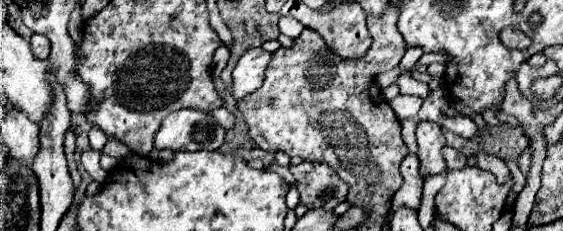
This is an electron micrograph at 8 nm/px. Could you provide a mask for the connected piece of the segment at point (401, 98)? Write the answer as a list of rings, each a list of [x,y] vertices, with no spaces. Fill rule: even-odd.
[[[398,95],[390,101],[394,113],[398,115],[398,119],[406,119],[406,117],[414,117],[420,111],[422,105],[422,97],[416,95]]]

